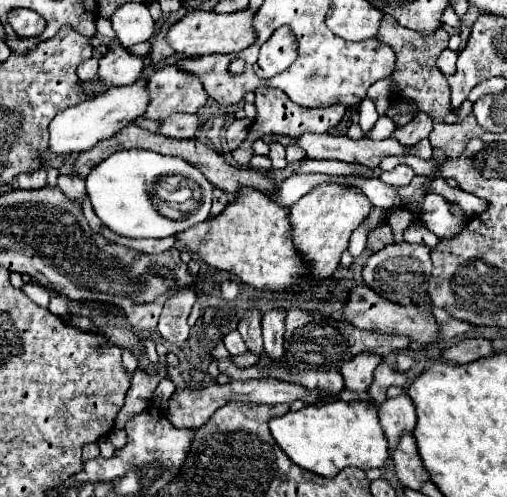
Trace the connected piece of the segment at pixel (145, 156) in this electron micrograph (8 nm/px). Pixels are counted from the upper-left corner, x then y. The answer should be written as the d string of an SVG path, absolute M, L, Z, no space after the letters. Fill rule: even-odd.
M150 150L116 152L110 158L106 158L104 162L100 162L86 176L86 192L88 192L88 198L94 206L94 212L110 230L114 230L116 234L126 236L126 238L166 238L166 236L174 236L178 232L184 232L198 222L204 222L210 216L212 188L214 186L204 178L204 174L198 168L194 168L192 164L188 164L186 160L174 158L174 156L162 156L162 154L156 154ZM172 174L186 176L188 180L196 182L202 190L200 208L184 220L170 220L170 218L162 216L154 204L156 178L172 176Z

